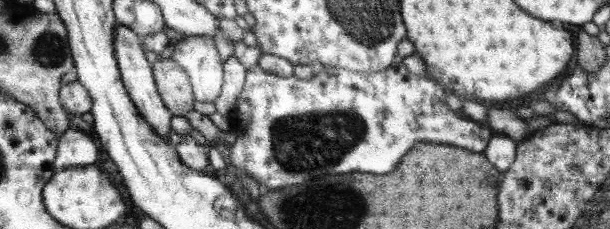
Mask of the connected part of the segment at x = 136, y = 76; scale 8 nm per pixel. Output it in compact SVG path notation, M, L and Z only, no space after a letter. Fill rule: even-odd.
M118 23L114 30L113 49L117 58L117 66L120 68L121 82L128 92L129 98L133 100L137 111L143 116L145 122L153 128L157 135L166 140L168 133L170 133L169 108L165 106L157 91L156 80L153 78L153 68L150 68L148 60L144 58L139 36L124 24Z

